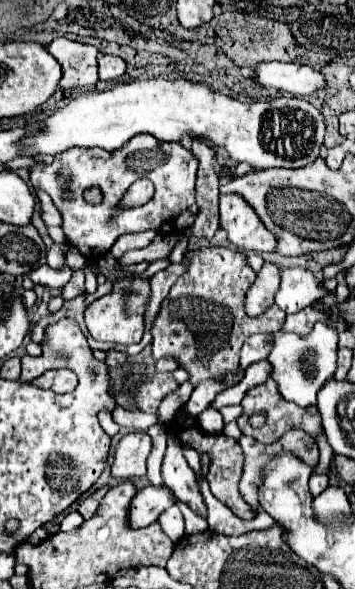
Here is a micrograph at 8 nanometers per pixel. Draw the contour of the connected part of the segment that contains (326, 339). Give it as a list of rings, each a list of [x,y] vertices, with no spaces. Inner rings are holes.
[[[316,321],[308,335],[296,335],[278,331],[272,335],[272,349],[266,361],[272,365],[270,377],[278,383],[278,393],[286,401],[294,401],[300,407],[314,407],[316,393],[326,381],[336,373],[336,351],[338,351],[338,333],[328,325],[328,321]],[[310,369],[310,377],[308,377]]]

